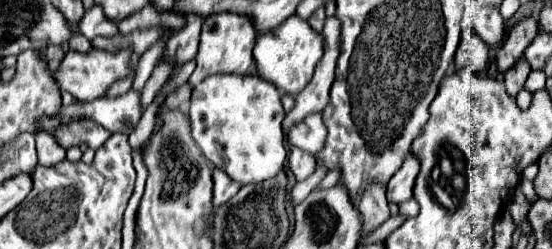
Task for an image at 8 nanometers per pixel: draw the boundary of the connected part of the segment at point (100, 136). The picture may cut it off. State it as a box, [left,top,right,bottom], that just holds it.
[49,118,109,150]

